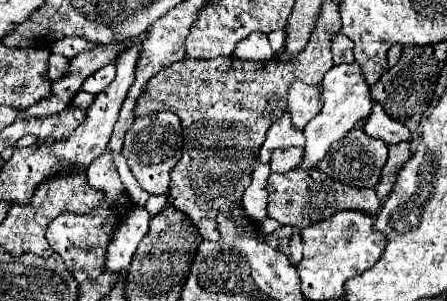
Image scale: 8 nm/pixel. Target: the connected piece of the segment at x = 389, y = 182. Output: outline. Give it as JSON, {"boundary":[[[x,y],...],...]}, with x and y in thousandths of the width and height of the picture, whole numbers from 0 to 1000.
{"boundary":[[[897,472],[897,478],[875,478],[870,485],[870,532],[852,571],[852,598],[843,611],[843,651],[848,658],[861,658],[879,611],[884,611],[884,591],[893,578],[893,565],[906,551],[906,538],[919,525],[919,498],[915,498],[915,472]]]}

